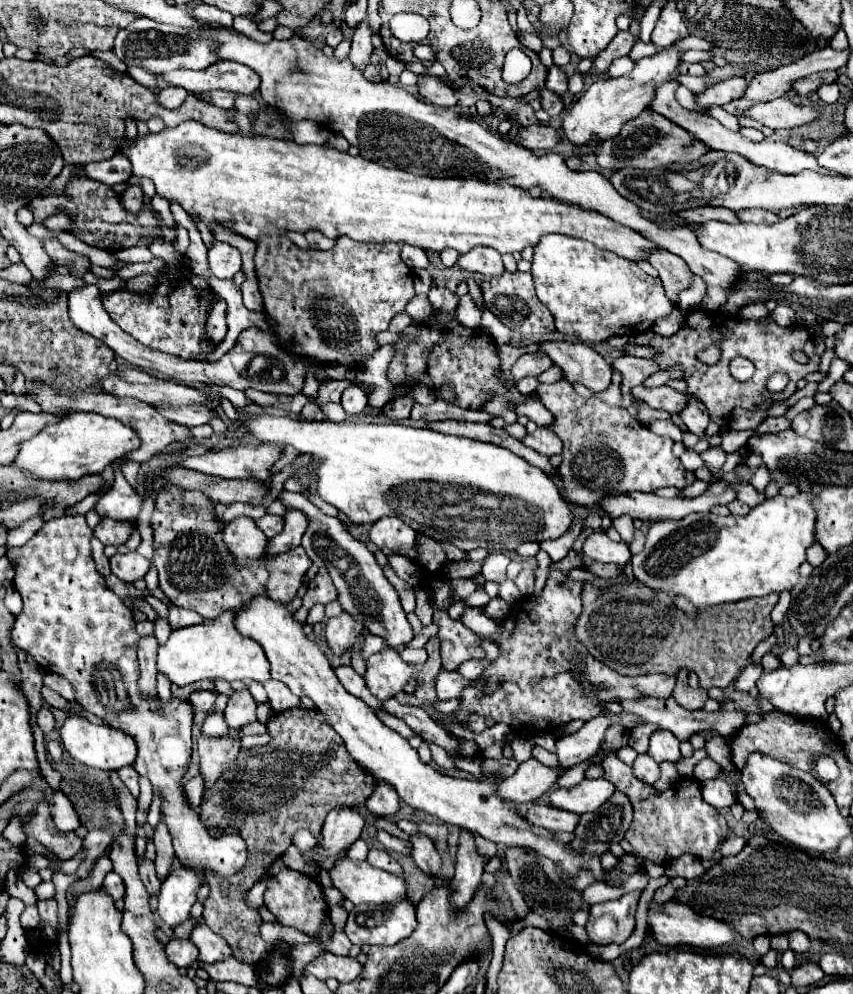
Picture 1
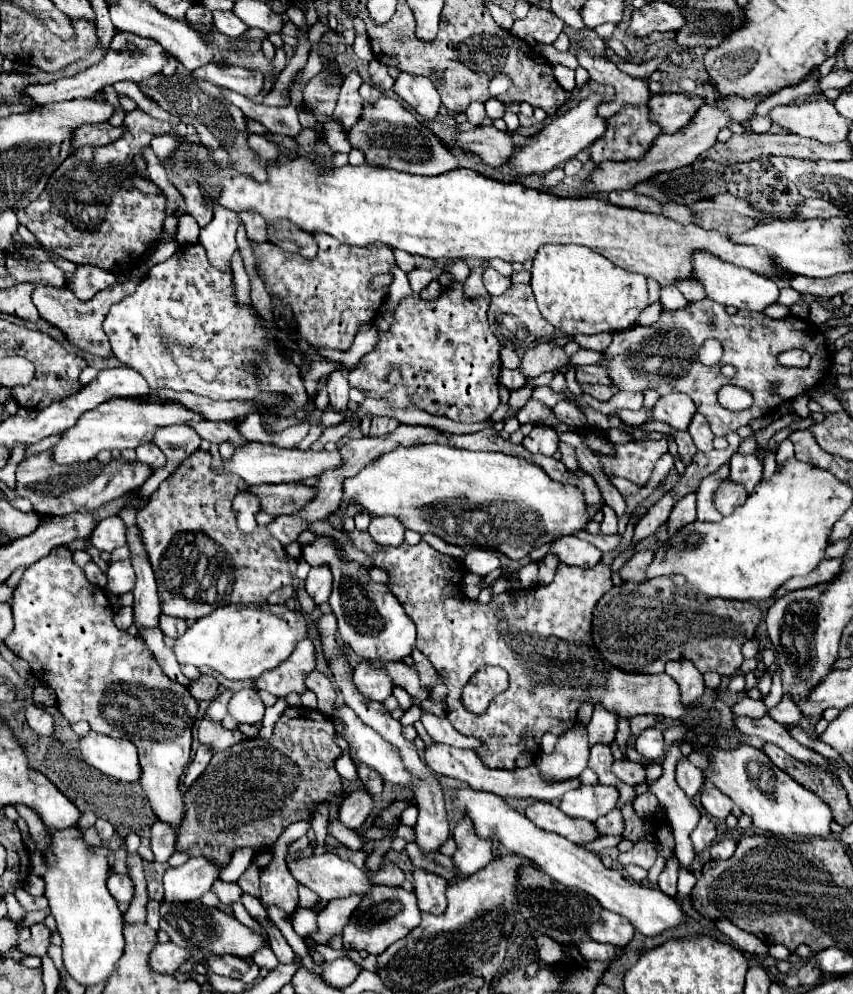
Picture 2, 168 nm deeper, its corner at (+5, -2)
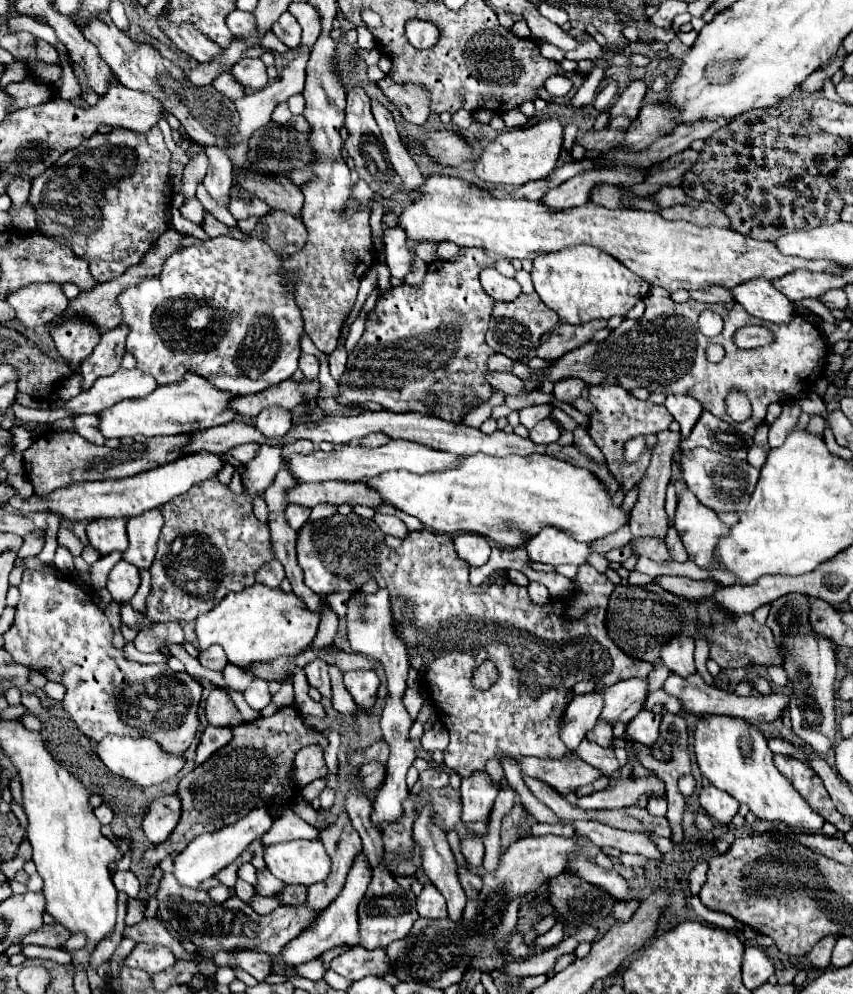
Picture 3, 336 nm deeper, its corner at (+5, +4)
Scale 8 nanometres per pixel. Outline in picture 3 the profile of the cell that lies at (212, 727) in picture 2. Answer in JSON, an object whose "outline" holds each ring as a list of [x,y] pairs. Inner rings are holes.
{"outline":[[[215,688],[209,694],[205,714],[207,714],[207,722],[213,726],[227,726],[229,728],[233,724],[243,724],[243,716],[239,714],[239,710],[231,702],[231,698],[221,688]]]}

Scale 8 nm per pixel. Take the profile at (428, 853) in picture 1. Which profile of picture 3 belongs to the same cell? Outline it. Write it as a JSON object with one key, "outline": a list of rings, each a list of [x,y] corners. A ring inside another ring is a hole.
{"outline":[[[431,882],[425,884],[421,894],[417,896],[417,912],[423,918],[445,918],[447,916],[445,898]]]}

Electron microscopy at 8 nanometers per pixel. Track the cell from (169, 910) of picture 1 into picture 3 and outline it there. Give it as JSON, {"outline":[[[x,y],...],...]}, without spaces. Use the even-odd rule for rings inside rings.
{"outline":[[[259,808],[259,810],[249,812],[245,818],[241,818],[239,822],[235,822],[231,826],[225,826],[225,828],[213,832],[213,834],[201,834],[201,836],[197,836],[173,860],[173,874],[175,874],[177,882],[181,886],[187,886],[187,888],[199,888],[199,884],[203,880],[215,876],[221,868],[229,866],[255,838],[259,838],[261,834],[265,834],[271,828],[271,824],[273,824],[271,814],[265,808]]]}

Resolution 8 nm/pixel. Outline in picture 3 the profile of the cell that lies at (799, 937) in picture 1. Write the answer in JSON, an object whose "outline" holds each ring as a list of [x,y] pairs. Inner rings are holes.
{"outline":[[[835,936],[831,938],[823,938],[817,942],[817,946],[813,950],[809,950],[809,954],[805,956],[809,966],[811,968],[817,968],[817,970],[823,970],[829,966],[829,958],[831,958],[831,950],[833,950],[833,944],[835,944]]]}

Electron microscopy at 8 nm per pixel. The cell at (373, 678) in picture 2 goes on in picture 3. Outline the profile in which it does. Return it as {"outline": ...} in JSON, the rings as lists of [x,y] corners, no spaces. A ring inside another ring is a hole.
{"outline":[[[345,672],[345,688],[363,708],[371,708],[375,704],[379,684],[381,682],[375,672]]]}

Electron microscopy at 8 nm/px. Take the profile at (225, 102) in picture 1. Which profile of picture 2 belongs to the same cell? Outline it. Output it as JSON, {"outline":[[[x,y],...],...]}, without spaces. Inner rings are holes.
{"outline":[[[223,90],[225,96],[229,96],[229,100],[243,110],[243,114],[251,120],[257,120],[261,124],[267,126],[269,132],[273,134],[287,134],[287,136],[297,136],[301,132],[301,124],[297,120],[297,108],[291,106],[265,106],[265,104],[255,104],[253,100]]]}

